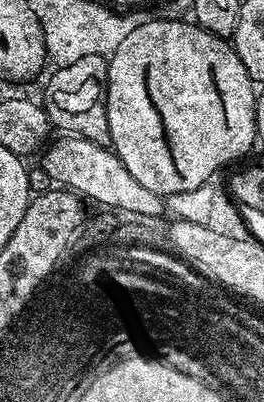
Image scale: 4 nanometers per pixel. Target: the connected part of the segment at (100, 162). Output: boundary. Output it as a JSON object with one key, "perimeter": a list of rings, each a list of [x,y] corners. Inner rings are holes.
{"perimeter":[[[63,134],[59,137],[61,138],[42,151],[44,154],[39,158],[39,165],[56,185],[65,187],[84,199],[91,198],[100,207],[123,214],[127,212],[129,214],[126,215],[129,216],[150,220],[149,218],[157,218],[166,213],[166,201],[139,184],[112,149],[77,135]]]}

